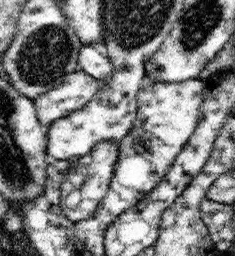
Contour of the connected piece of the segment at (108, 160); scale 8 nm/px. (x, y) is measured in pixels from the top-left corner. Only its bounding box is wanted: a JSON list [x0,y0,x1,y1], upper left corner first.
[61,140,119,223]

